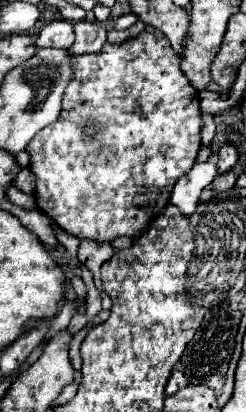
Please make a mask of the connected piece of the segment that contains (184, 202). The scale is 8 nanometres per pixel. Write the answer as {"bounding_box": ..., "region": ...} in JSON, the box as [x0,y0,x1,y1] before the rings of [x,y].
{"bounding_box":[171,161,217,216],"region":[[[196,161],[195,166],[185,176],[181,176],[181,180],[177,180],[171,194],[171,204],[175,204],[185,216],[191,216],[199,204],[199,194],[212,183],[217,174],[215,164]]]}

